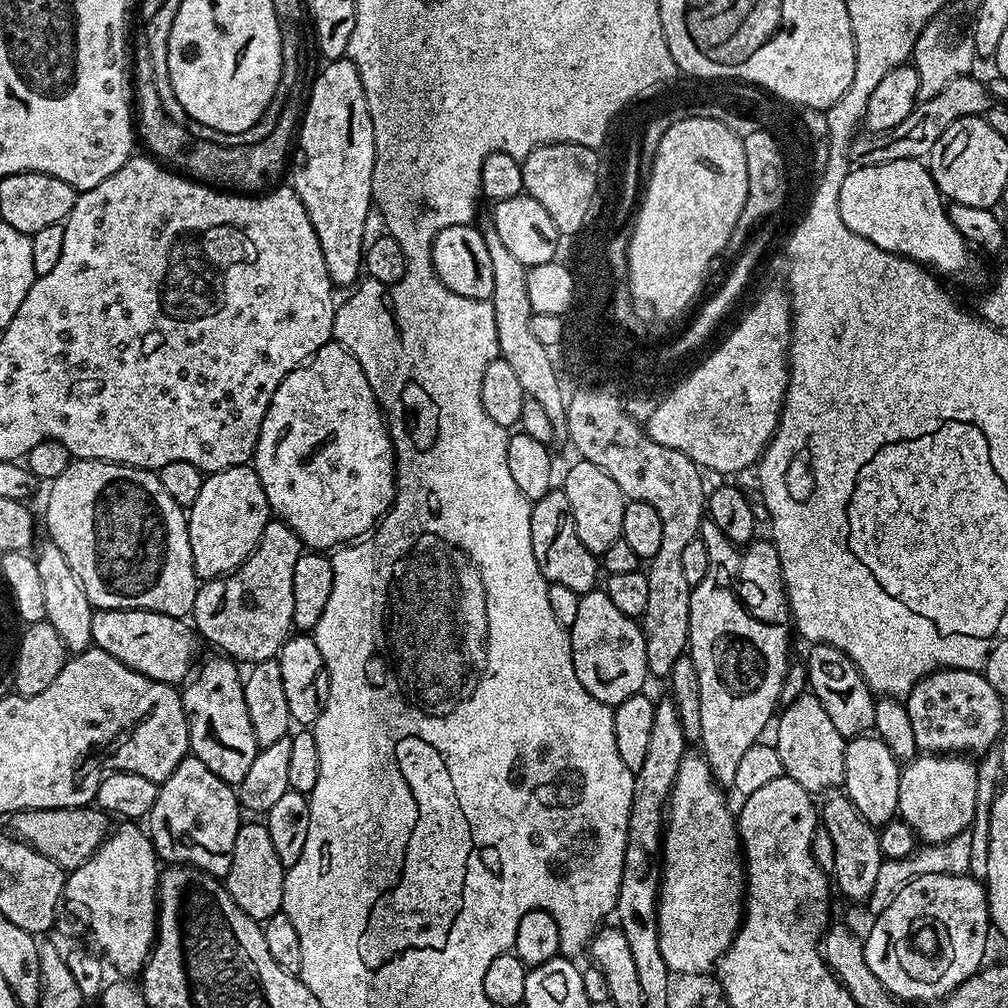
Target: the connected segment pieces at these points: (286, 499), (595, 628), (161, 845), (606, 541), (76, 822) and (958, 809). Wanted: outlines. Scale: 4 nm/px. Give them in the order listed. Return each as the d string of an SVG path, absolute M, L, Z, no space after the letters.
M335 342L323 344L310 359L290 374L286 374L286 378L282 378L278 390L274 390L274 398L266 410L266 418L262 418L262 430L258 434L254 453L254 467L262 482L262 490L266 490L268 507L274 513L275 519L290 526L290 530L298 534L301 545L308 550L335 550L349 542L367 537L392 507L392 499L396 497L396 450L392 446L392 437L388 434L386 416L380 410L380 404L376 401L376 395L362 366L344 345Z
M593 590L583 593L578 602L578 618L570 630L572 661L578 674L578 682L598 702L615 706L626 698L637 695L644 683L650 680L646 666L646 642L644 629L633 617L622 614L608 593Z
M194 755L185 756L182 762L166 778L158 790L158 798L154 802L152 811L146 817L146 831L151 839L156 855L161 861L172 866L187 866L197 868L217 878L227 877L230 870L230 858L234 854L234 838L238 838L238 830L242 823L242 809L238 799L238 792L233 785L222 782L206 762L202 762Z
M577 459L575 463L564 476L562 490L566 498L570 498L570 510L574 510L574 526L578 526L578 538L582 538L582 546L586 546L586 550L590 550L593 556L600 558L606 550L610 550L610 546L614 546L616 540L621 539L626 498L618 482L614 482L614 478L606 474L606 470L582 459Z
M95 806L61 808L59 811L54 808L43 808L42 810L27 808L21 812L11 813L11 820L11 835L18 840L25 841L31 848L38 850L46 858L64 866L67 865L68 860L68 844L72 844L72 852L76 855L76 858L87 858L104 843L110 816L109 813L102 812Z
M920 754L903 765L898 782L898 816L908 824L917 841L927 844L944 843L972 827L977 797L977 765L960 754Z

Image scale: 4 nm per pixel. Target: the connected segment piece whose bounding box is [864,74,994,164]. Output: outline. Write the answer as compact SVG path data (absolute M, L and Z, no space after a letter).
M973 75L960 76L943 88L932 99L923 100L917 108L892 131L881 137L880 145L867 154L865 161L869 164L884 164L886 161L917 160L926 158L932 152L934 144L953 124L966 116L982 116L994 106L994 97L987 85Z

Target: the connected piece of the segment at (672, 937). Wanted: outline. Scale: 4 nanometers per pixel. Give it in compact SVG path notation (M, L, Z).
M700 754L684 757L676 784L672 788L670 819L662 841L662 871L660 873L660 901L658 902L658 938L662 958L669 973L711 973L724 951L732 944L744 914L746 869L740 846L734 812L724 801L725 793L712 778L708 761Z

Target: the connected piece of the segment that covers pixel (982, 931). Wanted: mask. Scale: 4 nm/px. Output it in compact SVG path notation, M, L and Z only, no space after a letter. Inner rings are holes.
M924 874L920 877L916 877L894 894L890 906L884 911L877 913L874 920L875 922L870 934L863 937L863 954L865 955L866 966L873 971L874 976L882 982L884 988L899 1001L903 1002L903 1000L908 1000L910 1002L915 1002L915 1004L921 1004L924 1002L937 1002L947 999L948 995L960 986L962 982L975 976L985 963L984 956L986 954L986 948L988 946L990 934L992 935L990 896L985 885L969 874Z

